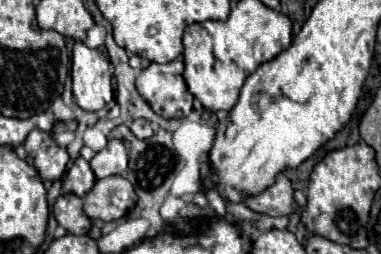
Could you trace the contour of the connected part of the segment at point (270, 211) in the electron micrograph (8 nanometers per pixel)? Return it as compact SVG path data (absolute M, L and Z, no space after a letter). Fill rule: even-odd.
M278 174L276 182L262 194L244 198L244 204L250 210L266 216L290 216L298 208L294 200L294 188L284 174Z

